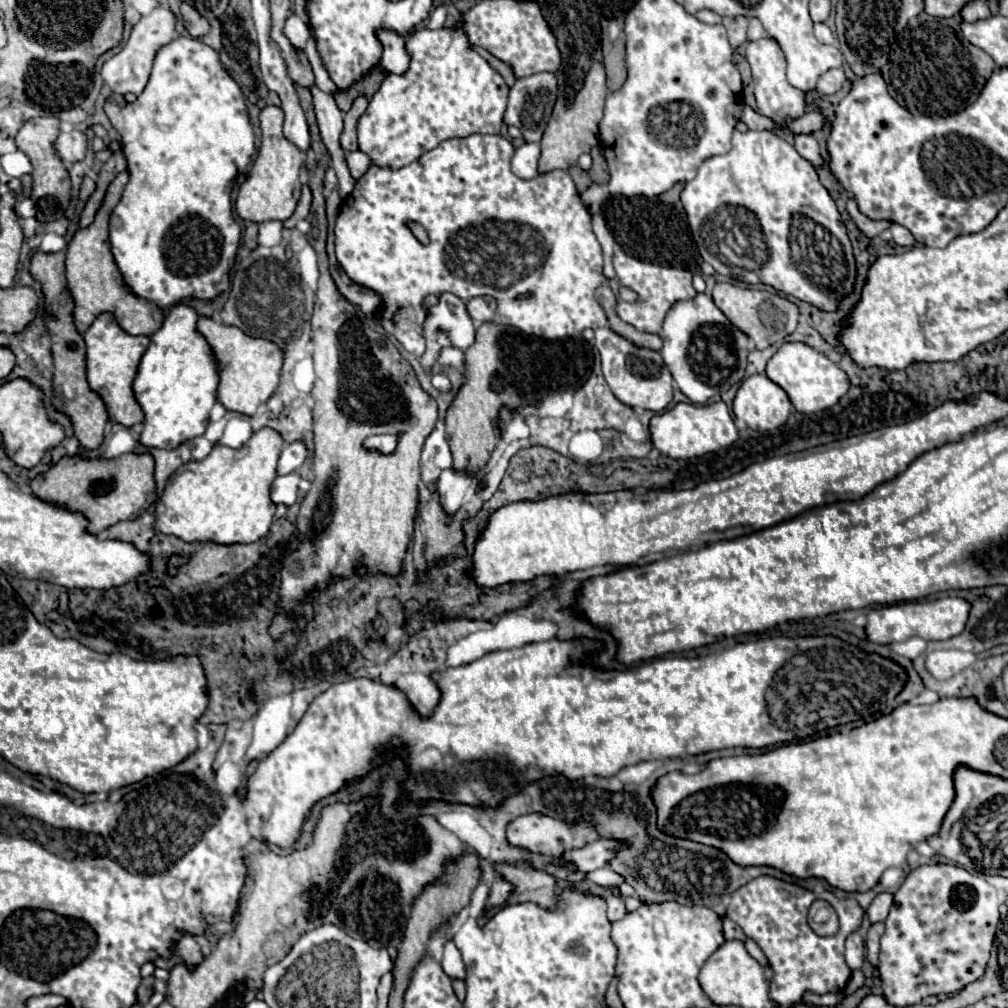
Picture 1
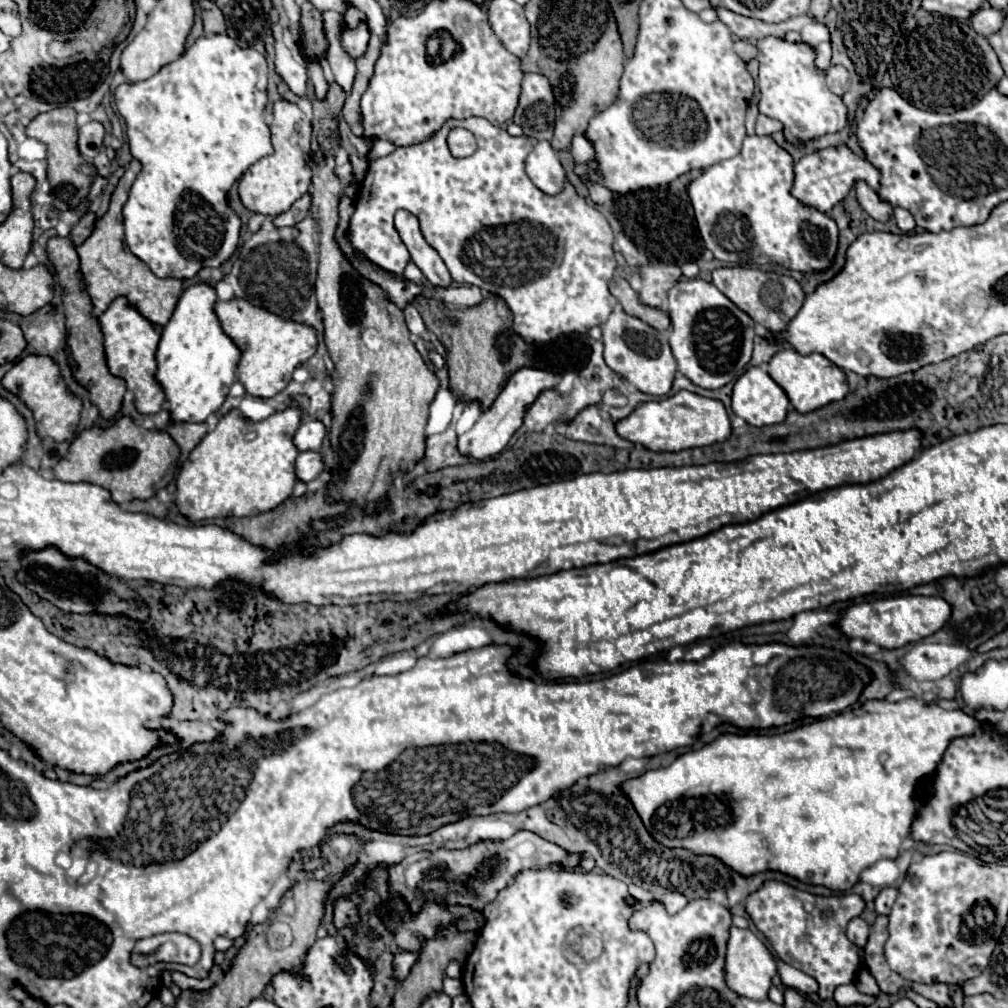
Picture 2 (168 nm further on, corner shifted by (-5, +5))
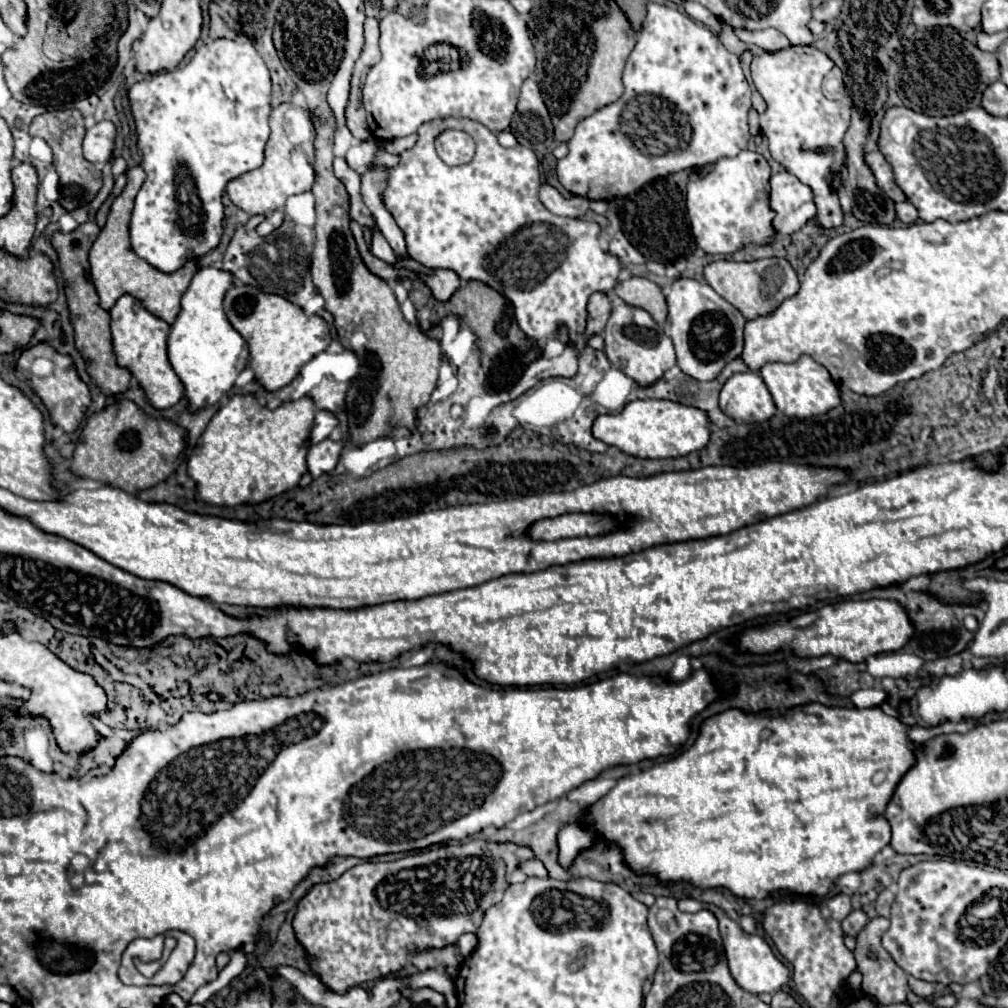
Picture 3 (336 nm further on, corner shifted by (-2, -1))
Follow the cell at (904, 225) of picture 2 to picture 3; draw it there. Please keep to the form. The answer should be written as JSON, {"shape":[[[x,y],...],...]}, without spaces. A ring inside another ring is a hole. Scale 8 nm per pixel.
{"shape":[[[901,202],[899,206],[895,206],[895,210],[897,210],[897,218],[899,218],[903,224],[913,224],[913,222],[917,222],[917,210],[913,208],[913,204]]]}

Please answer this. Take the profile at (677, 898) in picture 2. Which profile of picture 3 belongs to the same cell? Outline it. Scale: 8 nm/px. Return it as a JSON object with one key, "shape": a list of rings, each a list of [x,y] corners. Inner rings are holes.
{"shape":[[[683,898],[677,902],[679,904],[679,910],[683,912],[697,912],[701,908],[709,908],[717,918],[719,918],[719,932],[721,932],[721,938],[723,938],[723,946],[725,946],[725,956],[727,956],[727,962],[729,962],[729,970],[731,970],[731,976],[735,978],[735,982],[739,984],[739,988],[747,990],[749,994],[763,994],[763,992],[777,992],[781,990],[781,986],[787,984],[789,980],[789,970],[785,964],[781,964],[771,946],[763,940],[763,936],[757,936],[757,934],[747,934],[743,932],[743,928],[731,920],[729,916],[725,916],[717,906],[709,906],[709,904],[701,904],[699,900],[693,900],[693,898]]]}

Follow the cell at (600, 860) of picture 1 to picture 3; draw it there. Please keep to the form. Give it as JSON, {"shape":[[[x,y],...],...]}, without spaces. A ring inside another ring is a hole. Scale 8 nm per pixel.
{"shape":[[[469,840],[469,842],[463,842],[463,844],[457,844],[457,846],[437,846],[437,848],[427,848],[427,850],[419,850],[419,852],[411,852],[399,860],[393,860],[393,862],[365,862],[365,864],[359,864],[359,866],[353,866],[351,870],[347,870],[341,878],[333,880],[333,882],[325,882],[325,884],[317,884],[311,888],[311,892],[301,898],[299,902],[299,910],[295,914],[295,920],[293,920],[293,926],[295,926],[295,932],[297,932],[297,938],[301,940],[301,944],[307,948],[309,956],[313,958],[311,966],[313,970],[321,976],[321,980],[335,992],[345,992],[361,982],[369,982],[369,980],[379,980],[379,978],[385,978],[393,972],[397,972],[399,968],[403,968],[407,964],[407,956],[411,952],[419,952],[419,950],[427,950],[427,948],[441,948],[441,946],[447,946],[447,944],[455,944],[457,938],[465,932],[477,932],[477,928],[481,926],[483,922],[483,914],[493,906],[497,904],[501,898],[503,898],[503,892],[505,892],[505,876],[507,872],[509,874],[515,874],[519,872],[519,864],[525,862],[525,860],[531,860],[535,858],[535,852],[529,848],[529,846],[519,846],[519,844],[513,844],[513,842],[503,842],[503,844],[497,844],[497,842],[485,842],[485,840]]]}

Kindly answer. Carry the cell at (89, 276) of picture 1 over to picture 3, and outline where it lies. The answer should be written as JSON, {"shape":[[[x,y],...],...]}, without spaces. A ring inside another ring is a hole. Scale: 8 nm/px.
{"shape":[[[133,166],[127,170],[127,186],[113,200],[109,216],[107,216],[107,224],[91,246],[91,252],[89,252],[91,270],[89,270],[89,274],[91,274],[91,280],[97,288],[99,306],[103,306],[103,310],[111,310],[111,306],[117,302],[119,296],[131,294],[133,298],[137,298],[141,302],[141,306],[147,312],[155,314],[157,318],[165,320],[167,324],[173,324],[175,316],[179,314],[179,300],[181,300],[183,292],[189,288],[193,274],[197,272],[197,260],[187,262],[183,268],[179,268],[173,274],[163,274],[163,272],[155,270],[153,266],[149,266],[145,260],[135,256],[135,252],[129,246],[127,226],[129,226],[129,216],[133,210],[133,200],[139,192],[143,180],[145,180],[145,172],[141,166]]]}

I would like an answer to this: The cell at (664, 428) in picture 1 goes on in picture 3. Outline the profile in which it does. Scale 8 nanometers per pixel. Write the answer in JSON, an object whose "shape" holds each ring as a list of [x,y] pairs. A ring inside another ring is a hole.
{"shape":[[[633,400],[615,416],[597,416],[593,436],[637,458],[677,458],[705,448],[711,436],[709,426],[711,420],[707,414],[703,414],[703,410],[695,410],[693,406],[667,400]]]}

